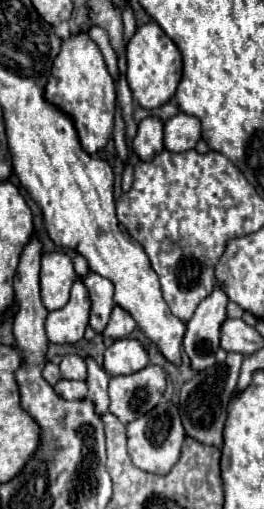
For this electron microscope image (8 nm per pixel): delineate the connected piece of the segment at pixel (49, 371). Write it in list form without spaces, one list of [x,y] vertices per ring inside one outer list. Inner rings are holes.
[[[47,362],[47,364],[45,364],[45,368],[43,368],[43,378],[45,378],[45,380],[51,384],[51,386],[55,386],[55,384],[61,380],[59,366],[55,366],[55,364]]]

